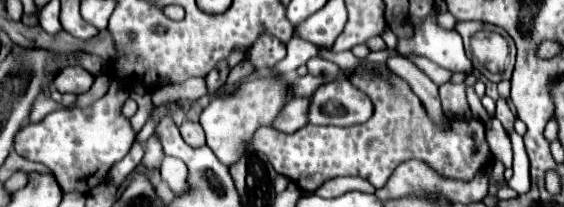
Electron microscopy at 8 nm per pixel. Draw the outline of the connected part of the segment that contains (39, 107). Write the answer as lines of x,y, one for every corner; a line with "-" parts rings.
40,97
40,99
36,99
36,103
34,103
34,107
32,107
32,115
30,115
30,121
42,121
48,113
52,113
52,111
56,111
56,109
64,109
64,107
60,107
58,103
54,103
50,97

